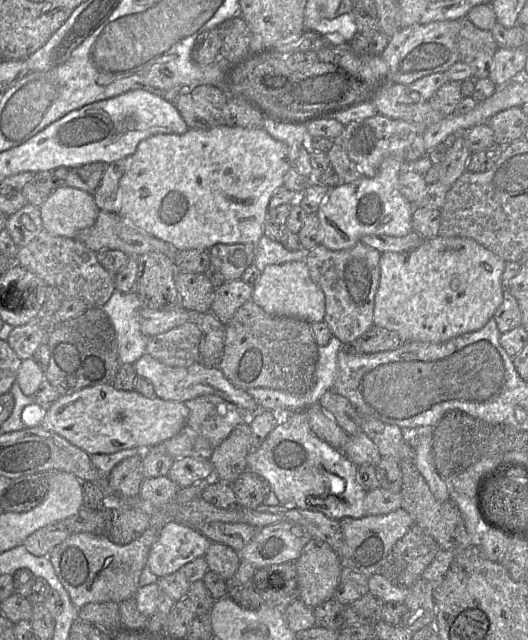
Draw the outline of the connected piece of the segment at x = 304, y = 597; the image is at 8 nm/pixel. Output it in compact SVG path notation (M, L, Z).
M312 538L295 564L299 598L308 607L315 608L334 598L343 567L339 555L328 543Z

